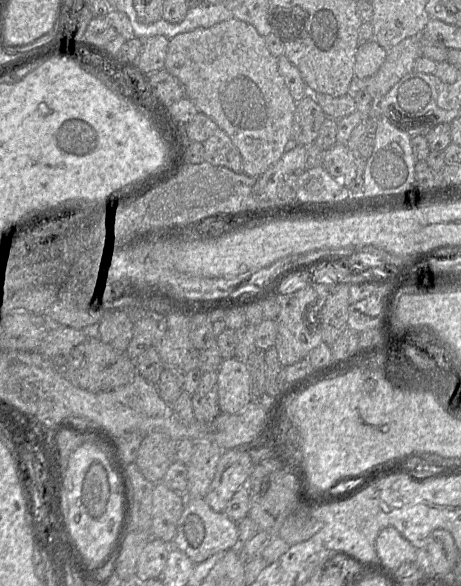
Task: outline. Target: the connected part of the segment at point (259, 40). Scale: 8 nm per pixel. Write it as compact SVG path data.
M231 18L205 29L195 29L189 33L179 34L169 41L164 69L178 79L184 89L184 95L196 105L198 111L208 116L217 124L218 128L221 128L225 134L230 137L241 154L243 173L247 173L251 176L262 175L281 158L284 153L285 144L291 139L291 128L294 120L296 102L286 85L284 78L279 72L278 58L269 52L265 38L262 37L262 35L260 36L252 25L239 19Z

